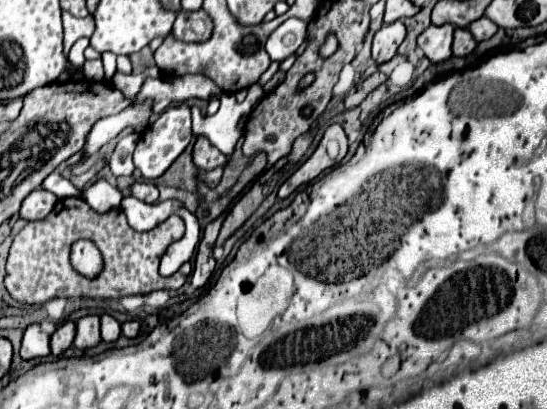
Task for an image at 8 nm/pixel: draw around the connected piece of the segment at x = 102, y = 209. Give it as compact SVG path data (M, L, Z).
M98 179L92 187L86 189L86 203L98 211L98 213L106 213L118 205L110 205L108 203L108 197L106 197L106 181L104 179Z

